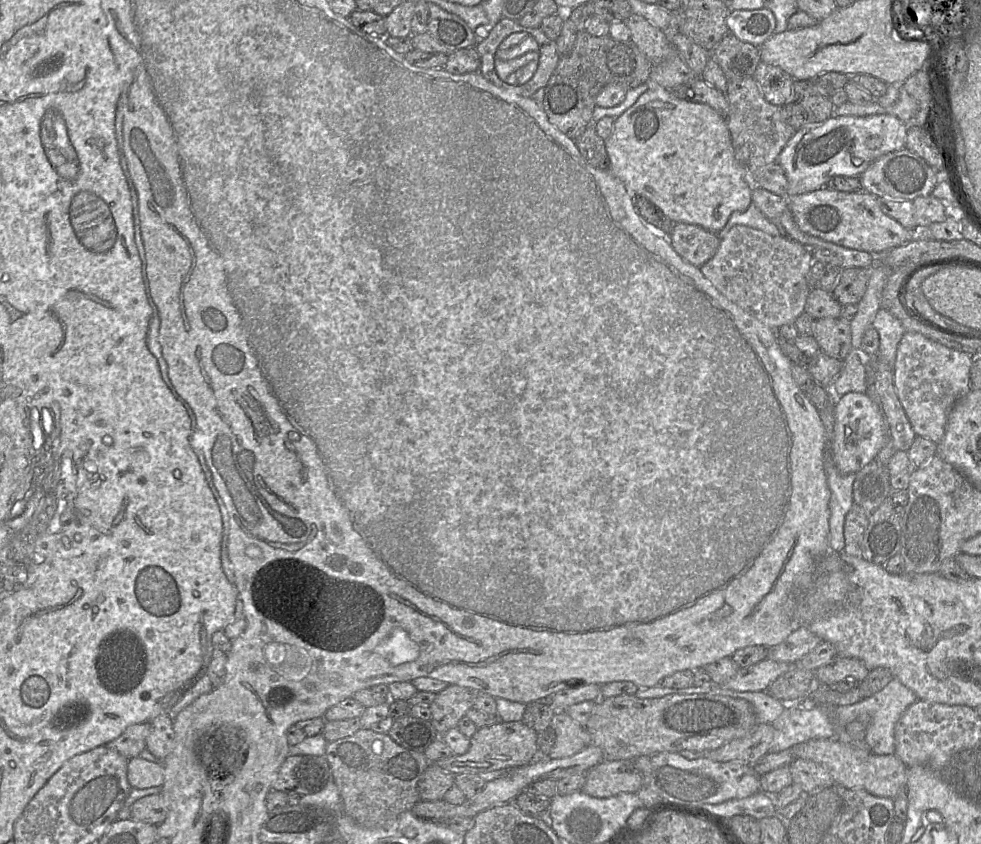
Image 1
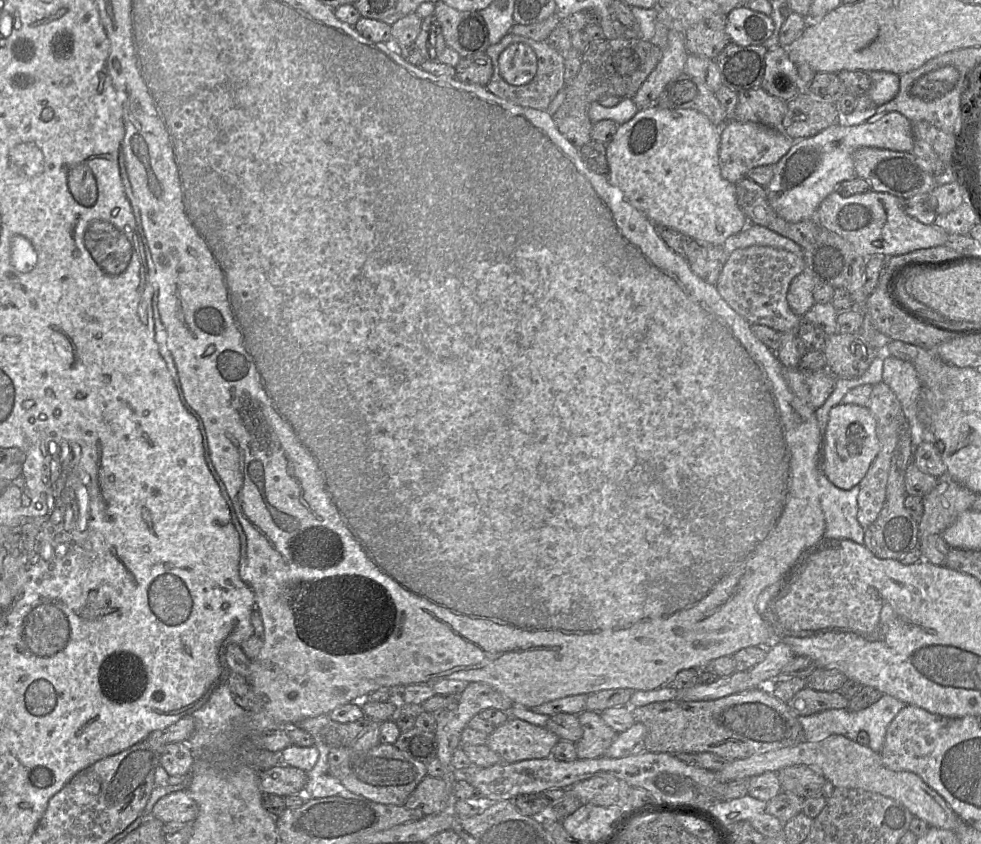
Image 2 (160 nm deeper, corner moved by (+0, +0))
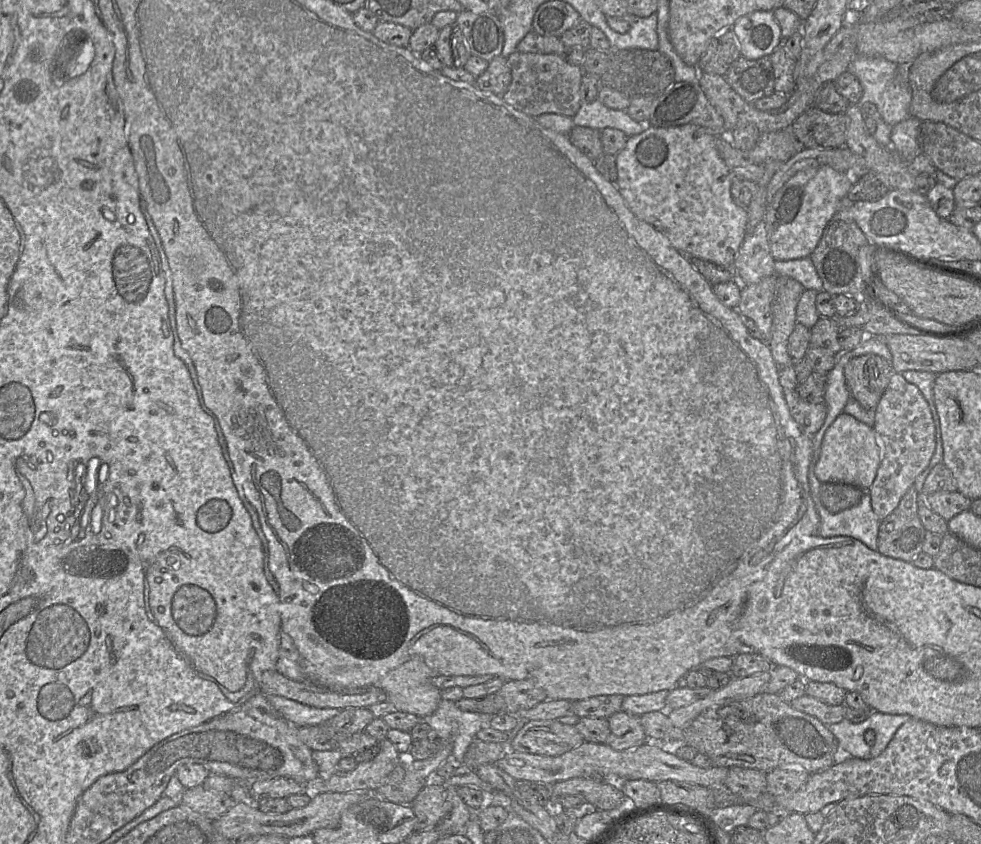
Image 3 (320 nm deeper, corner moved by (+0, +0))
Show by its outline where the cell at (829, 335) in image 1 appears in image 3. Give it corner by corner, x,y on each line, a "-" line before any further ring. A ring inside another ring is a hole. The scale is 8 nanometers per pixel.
876,354
854,357
844,367
850,396
867,410
876,409
894,373
891,364

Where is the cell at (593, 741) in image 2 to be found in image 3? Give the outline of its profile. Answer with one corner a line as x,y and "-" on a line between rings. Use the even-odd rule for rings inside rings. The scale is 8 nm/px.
619,711
607,720
610,726
610,735
606,744
614,750
634,749
648,741
639,716

